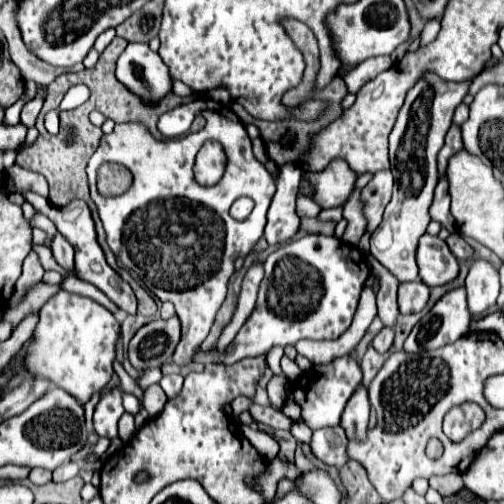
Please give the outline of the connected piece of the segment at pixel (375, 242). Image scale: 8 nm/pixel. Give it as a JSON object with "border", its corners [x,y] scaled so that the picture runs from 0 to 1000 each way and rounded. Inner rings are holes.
{"border":[[[845,145],[813,188],[806,188],[802,212],[774,264],[774,327],[782,347],[782,387],[762,419],[762,435],[734,470],[734,502],[750,514],[790,558],[825,558],[829,478],[845,462],[853,442],[849,411],[857,403],[861,371],[869,359],[865,308],[881,288],[885,260],[897,248],[901,216],[929,188],[937,157],[917,165],[889,165],[861,145]]]}

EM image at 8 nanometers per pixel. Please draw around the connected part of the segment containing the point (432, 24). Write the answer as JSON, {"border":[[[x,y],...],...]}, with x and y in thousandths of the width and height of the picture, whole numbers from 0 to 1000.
{"border":[[[859,38],[851,42],[833,67],[835,73],[833,91],[841,91],[847,89],[849,85],[855,85],[867,73],[873,58],[875,38]]]}

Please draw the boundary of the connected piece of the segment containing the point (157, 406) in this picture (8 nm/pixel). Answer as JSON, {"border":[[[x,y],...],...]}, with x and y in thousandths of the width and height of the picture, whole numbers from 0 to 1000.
{"border":[[[298,764],[286,780],[286,808],[294,815],[298,827],[310,827],[321,812],[325,812],[325,800],[329,800],[329,780],[321,776],[317,764]]]}

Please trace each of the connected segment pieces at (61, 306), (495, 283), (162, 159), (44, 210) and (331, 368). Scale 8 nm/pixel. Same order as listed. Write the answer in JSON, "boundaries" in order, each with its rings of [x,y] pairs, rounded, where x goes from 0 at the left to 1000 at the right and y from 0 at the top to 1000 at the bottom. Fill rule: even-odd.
{"boundaries":[[[[115,577],[107,589],[99,589],[99,597],[83,609],[79,617],[79,641],[67,657],[67,681],[56,692],[52,704],[52,728],[79,748],[99,752],[111,768],[127,772],[131,780],[139,780],[151,796],[159,796],[163,804],[171,796],[179,796],[179,788],[187,780],[198,780],[210,760],[222,752],[226,744],[226,716],[230,716],[230,681],[242,669],[242,653],[238,641],[230,637],[230,629],[202,609],[198,601],[190,601],[179,589],[163,589],[163,585],[147,585],[135,577]]],[[[940,514],[933,542],[925,550],[925,577],[929,577],[929,617],[937,625],[960,621],[988,593],[992,577],[988,538],[972,522]]],[[[385,196],[385,208],[377,200],[317,228],[317,264],[349,276],[310,280],[278,244],[230,248],[218,268],[202,272],[198,292],[175,323],[179,391],[190,403],[218,494],[246,534],[278,546],[294,577],[317,597],[341,597],[349,609],[349,625],[361,637],[361,673],[341,708],[349,724],[385,720],[448,593],[448,565],[464,542],[468,510],[488,510],[524,470],[528,419],[548,379],[540,347],[500,308],[496,272],[468,224],[448,208],[433,208],[433,216],[405,212],[405,196]],[[389,228],[405,230],[409,252],[393,264],[373,264]],[[425,276],[440,288],[452,313],[444,351],[421,371],[397,371],[381,347],[385,312],[397,288]],[[206,319],[246,323],[266,343],[266,363],[250,383],[234,391],[194,387],[190,335]],[[472,391],[496,391],[504,399],[504,415],[484,438],[456,431],[456,411]]],[[[44,379],[44,387],[52,391],[56,403],[67,407],[67,415],[71,415],[75,423],[91,427],[91,431],[111,446],[111,454],[127,466],[127,474],[147,490],[147,498],[151,498],[151,534],[155,534],[151,550],[159,550],[159,554],[167,554],[167,558],[190,565],[190,569],[202,573],[238,613],[246,613],[250,621],[266,625],[266,621],[270,621],[270,585],[266,585],[262,569],[258,569],[250,558],[242,558],[238,546],[210,522],[206,498],[202,498],[202,490],[198,490],[194,478],[190,478],[187,438],[183,438],[183,427],[179,427],[175,407],[171,407],[167,399],[143,399],[143,403],[131,407],[131,411],[107,411],[107,407],[99,407],[99,399],[95,399],[91,391],[79,391],[79,387],[71,387],[71,383]]],[[[671,708],[651,724],[623,724],[615,736],[607,736],[595,756],[583,764],[587,796],[599,804],[599,831],[615,851],[635,847],[667,847],[675,839],[679,815],[687,808],[687,796],[706,776],[706,768],[718,756],[714,724],[694,708]]]]}

